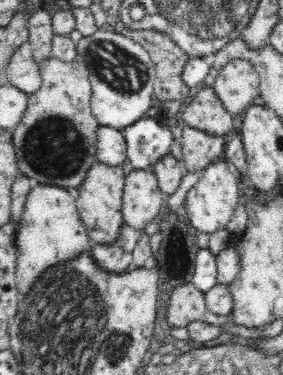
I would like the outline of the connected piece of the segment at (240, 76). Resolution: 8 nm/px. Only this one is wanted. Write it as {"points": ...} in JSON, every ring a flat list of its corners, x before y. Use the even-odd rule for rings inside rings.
{"points":[[234,59,226,63,216,77,214,92,223,106,233,115,244,113,260,96,260,77,252,62]]}

